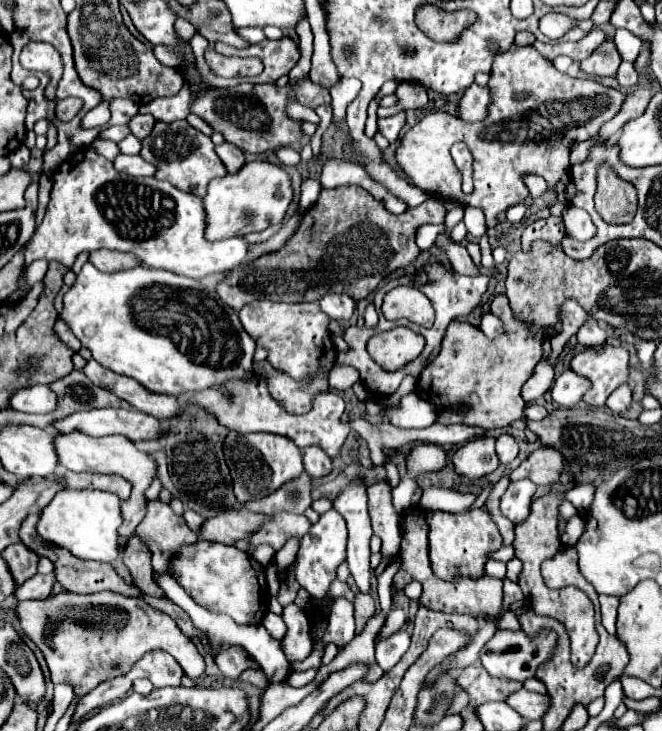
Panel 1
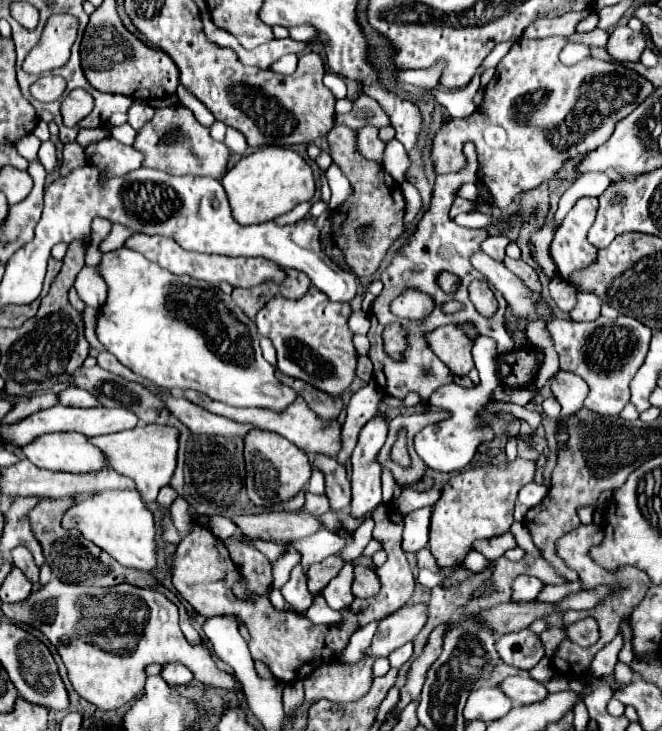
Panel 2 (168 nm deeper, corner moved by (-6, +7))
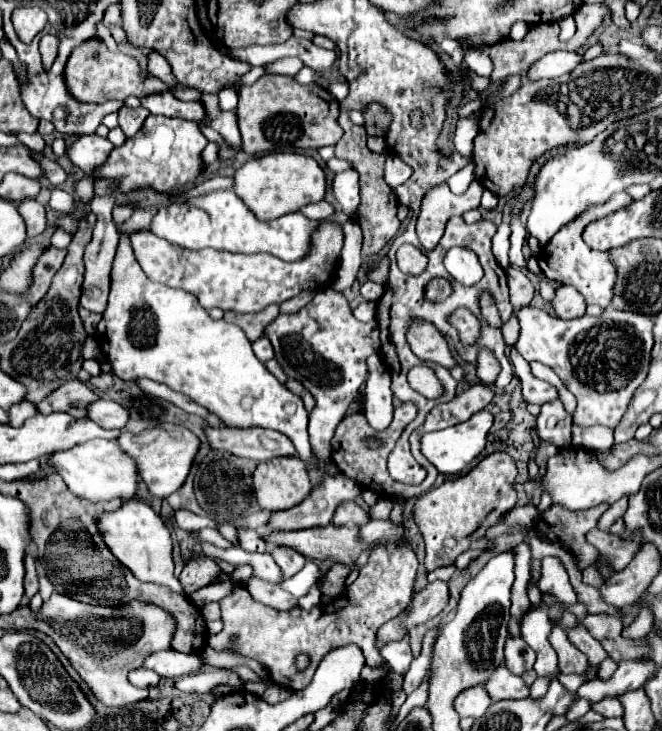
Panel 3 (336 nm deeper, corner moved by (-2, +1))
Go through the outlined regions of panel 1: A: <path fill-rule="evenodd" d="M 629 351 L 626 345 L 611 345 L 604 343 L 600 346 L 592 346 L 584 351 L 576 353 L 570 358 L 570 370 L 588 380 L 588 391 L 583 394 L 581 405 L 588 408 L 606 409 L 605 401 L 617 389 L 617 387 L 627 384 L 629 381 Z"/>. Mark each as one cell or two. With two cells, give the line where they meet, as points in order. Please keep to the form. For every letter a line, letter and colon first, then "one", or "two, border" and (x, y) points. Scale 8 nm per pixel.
A: one

